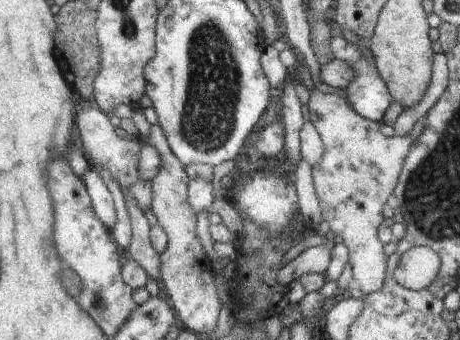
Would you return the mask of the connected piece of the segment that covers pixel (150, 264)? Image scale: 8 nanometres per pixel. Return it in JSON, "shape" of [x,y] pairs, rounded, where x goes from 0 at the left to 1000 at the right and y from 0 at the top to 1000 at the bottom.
{"shape":[[[267,568],[267,579],[276,626],[285,644],[285,668],[289,671],[289,700],[278,738],[285,759],[315,791],[324,821],[337,821],[346,829],[348,747],[326,715],[324,650],[315,638],[311,615],[276,568]]]}

